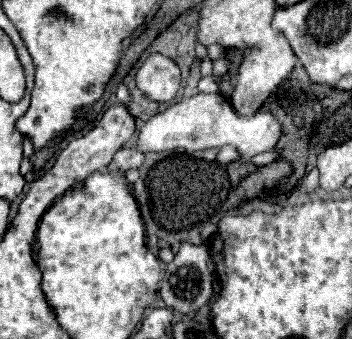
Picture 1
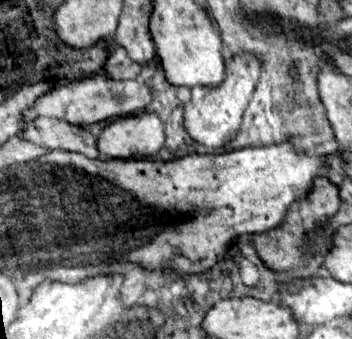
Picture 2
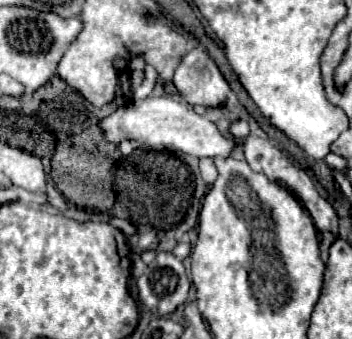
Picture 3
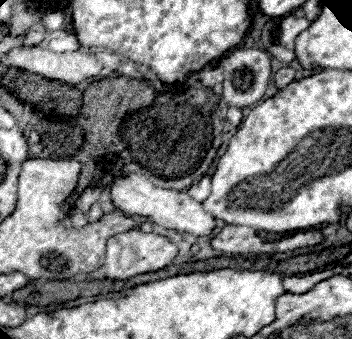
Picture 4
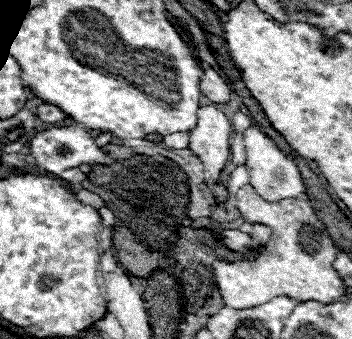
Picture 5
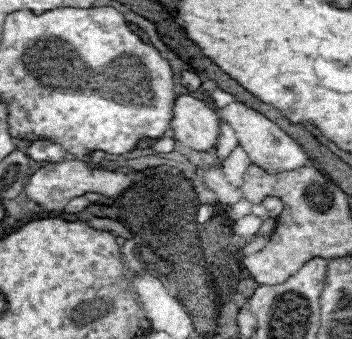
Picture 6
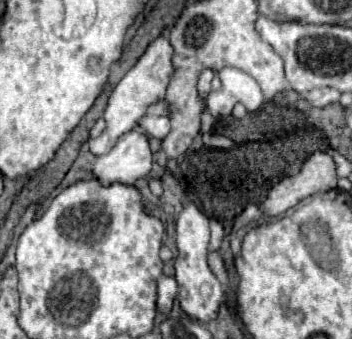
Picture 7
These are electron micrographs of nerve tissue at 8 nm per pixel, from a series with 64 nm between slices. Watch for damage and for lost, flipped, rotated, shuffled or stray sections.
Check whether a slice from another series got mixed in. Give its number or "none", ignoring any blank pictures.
2

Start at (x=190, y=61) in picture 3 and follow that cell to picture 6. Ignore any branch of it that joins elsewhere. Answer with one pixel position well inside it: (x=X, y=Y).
(x=267, y=147)

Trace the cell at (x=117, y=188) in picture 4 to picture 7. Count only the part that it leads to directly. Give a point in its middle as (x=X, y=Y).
(x=131, y=159)

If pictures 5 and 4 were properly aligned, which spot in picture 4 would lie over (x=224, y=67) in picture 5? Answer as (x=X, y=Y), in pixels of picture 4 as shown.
(x=248, y=257)

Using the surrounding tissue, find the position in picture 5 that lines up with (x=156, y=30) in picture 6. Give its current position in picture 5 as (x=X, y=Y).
(x=194, y=29)

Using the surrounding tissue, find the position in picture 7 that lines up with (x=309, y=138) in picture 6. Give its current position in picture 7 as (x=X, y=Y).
(x=140, y=38)

